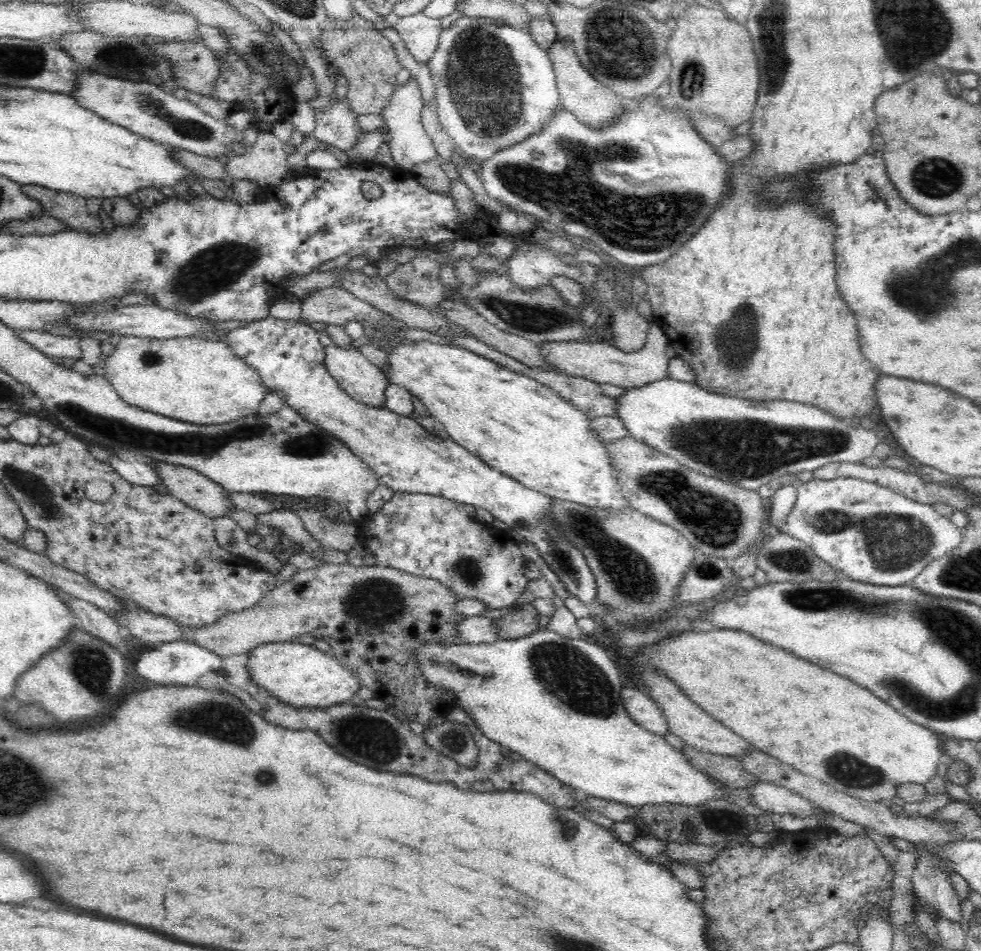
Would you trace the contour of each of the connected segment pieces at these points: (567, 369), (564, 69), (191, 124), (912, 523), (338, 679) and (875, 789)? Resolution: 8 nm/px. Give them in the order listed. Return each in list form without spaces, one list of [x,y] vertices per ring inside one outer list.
[[[653,320],[650,323],[646,346],[638,352],[624,353],[616,346],[598,341],[589,343],[582,341],[546,342],[538,345],[545,360],[562,374],[582,376],[599,384],[611,384],[628,389],[642,388],[642,386],[652,382],[664,381],[669,378],[668,364],[670,358],[668,358],[665,350],[667,344],[669,344],[669,339],[666,331],[662,329],[659,322]]]
[[[555,40],[554,44],[547,50],[548,56],[554,67],[556,75],[556,86],[560,97],[560,104],[568,112],[571,112],[582,124],[592,128],[606,128],[610,126],[624,110],[622,98],[605,84],[598,82],[582,66],[577,57],[571,40]]]
[[[78,72],[76,90],[70,95],[78,99],[85,109],[92,110],[106,121],[132,130],[132,133],[153,142],[164,143],[168,147],[177,146],[198,156],[224,160],[232,144],[242,144],[242,133],[236,132],[226,120],[212,117],[190,100],[178,99],[151,82],[132,82],[119,76]]]
[[[814,478],[798,487],[796,504],[790,516],[775,532],[788,534],[806,543],[816,556],[832,565],[843,577],[878,586],[910,584],[930,562],[958,548],[964,538],[963,529],[934,511],[931,504],[910,500],[891,488],[858,478]]]
[[[293,641],[264,644],[250,651],[248,673],[263,692],[270,693],[288,705],[326,708],[346,702],[360,690],[360,679],[354,671],[342,665],[330,651],[322,652],[313,645]]]
[[[716,628],[710,632],[686,632],[664,640],[654,648],[646,648],[644,654],[648,656],[646,663],[664,670],[666,677],[672,679],[698,706],[754,744],[756,750],[768,752],[800,772],[854,798],[868,801],[892,799],[897,796],[896,788],[900,784],[915,782],[924,785],[930,782],[945,759],[940,738],[932,730],[910,722],[870,690],[840,674],[796,658],[784,648],[752,638],[752,634],[744,631]]]

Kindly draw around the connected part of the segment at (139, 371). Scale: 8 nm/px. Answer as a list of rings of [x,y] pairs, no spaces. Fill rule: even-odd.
[[[128,336],[114,345],[114,352],[105,362],[106,379],[126,403],[148,412],[164,414],[167,418],[199,425],[234,422],[256,416],[268,393],[258,372],[222,341],[202,337],[158,339]]]

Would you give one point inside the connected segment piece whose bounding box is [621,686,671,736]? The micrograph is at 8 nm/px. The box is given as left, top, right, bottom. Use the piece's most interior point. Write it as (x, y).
(642, 708)

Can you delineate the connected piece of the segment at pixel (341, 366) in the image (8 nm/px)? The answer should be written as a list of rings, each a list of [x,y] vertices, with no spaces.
[[[326,346],[326,369],[348,396],[368,407],[384,408],[389,381],[356,349]]]

